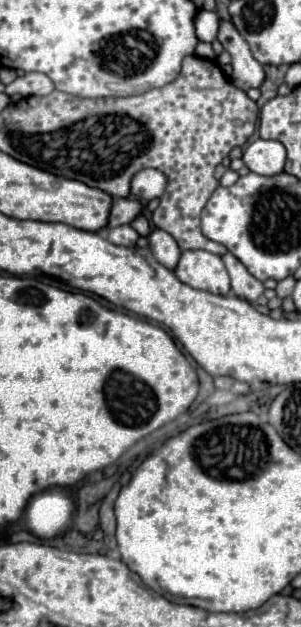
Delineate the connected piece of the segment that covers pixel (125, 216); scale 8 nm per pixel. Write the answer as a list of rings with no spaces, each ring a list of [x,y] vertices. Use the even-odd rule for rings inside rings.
[[[116,198],[112,202],[112,210],[110,210],[110,216],[108,216],[106,230],[122,226],[122,224],[130,224],[140,214],[140,210],[142,210],[140,202],[132,200],[132,198]]]

